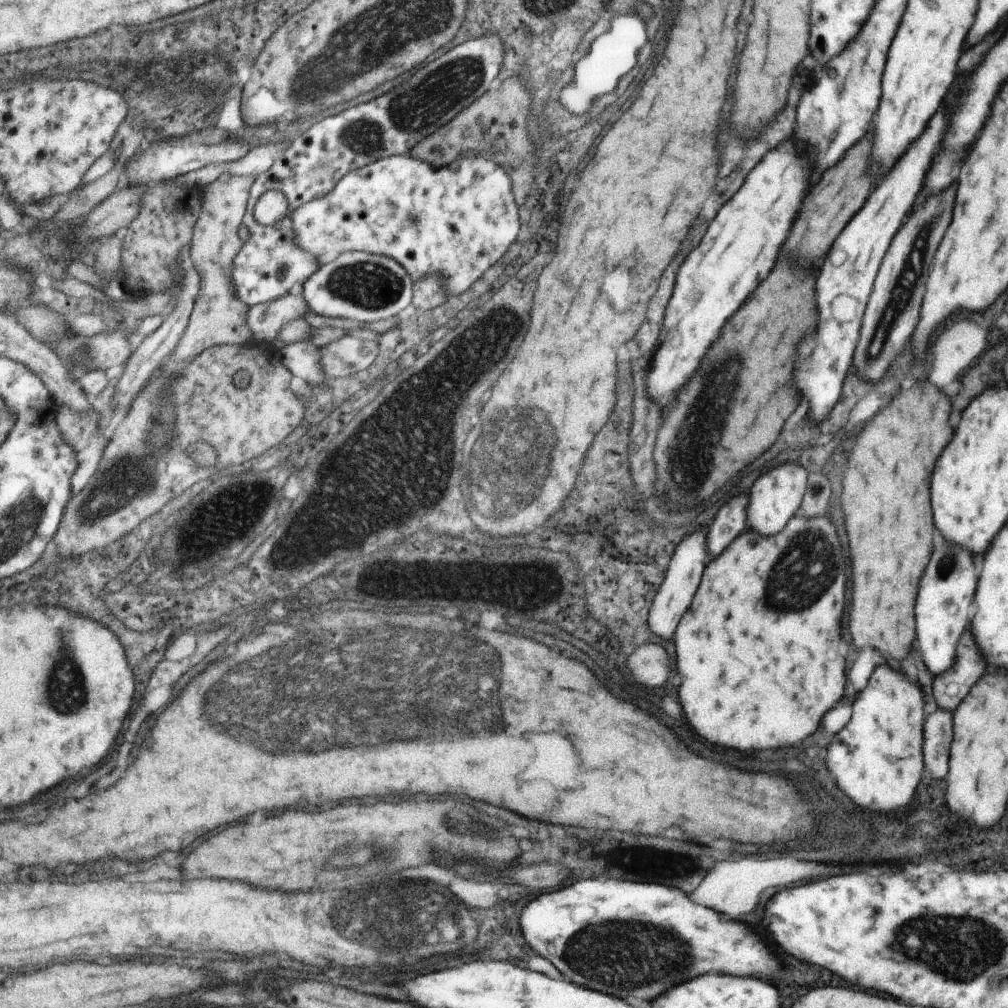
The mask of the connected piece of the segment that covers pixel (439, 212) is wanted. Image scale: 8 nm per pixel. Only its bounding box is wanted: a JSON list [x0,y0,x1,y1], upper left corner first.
[293,155,525,298]

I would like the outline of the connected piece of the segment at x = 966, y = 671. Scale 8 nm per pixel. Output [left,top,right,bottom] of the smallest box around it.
[932,630,984,710]

